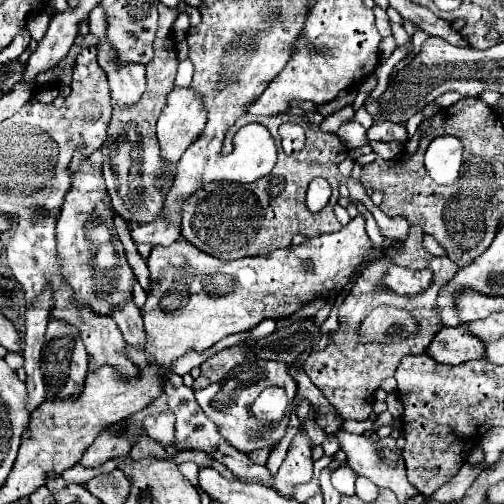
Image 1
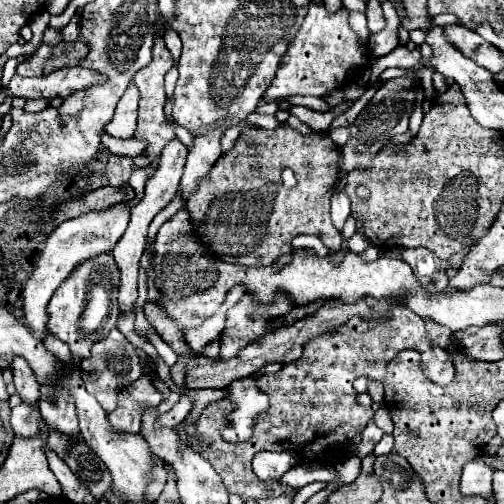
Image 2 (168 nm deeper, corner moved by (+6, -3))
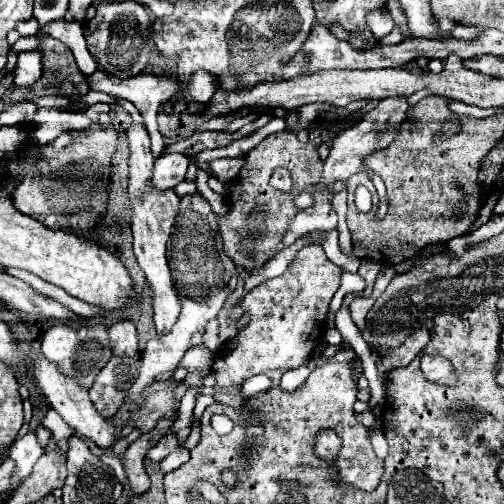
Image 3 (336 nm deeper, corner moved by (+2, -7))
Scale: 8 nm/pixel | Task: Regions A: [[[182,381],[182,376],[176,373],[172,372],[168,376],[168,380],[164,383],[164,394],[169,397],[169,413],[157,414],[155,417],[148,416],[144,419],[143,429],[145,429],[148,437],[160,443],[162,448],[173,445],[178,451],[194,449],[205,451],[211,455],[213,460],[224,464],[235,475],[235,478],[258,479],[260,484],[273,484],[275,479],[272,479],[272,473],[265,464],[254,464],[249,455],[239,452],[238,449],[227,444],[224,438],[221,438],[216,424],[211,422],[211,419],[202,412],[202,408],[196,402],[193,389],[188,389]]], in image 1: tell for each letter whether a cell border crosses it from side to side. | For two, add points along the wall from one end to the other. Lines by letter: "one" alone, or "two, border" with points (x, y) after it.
A: two, border (169, 412), (174, 416), (175, 445)

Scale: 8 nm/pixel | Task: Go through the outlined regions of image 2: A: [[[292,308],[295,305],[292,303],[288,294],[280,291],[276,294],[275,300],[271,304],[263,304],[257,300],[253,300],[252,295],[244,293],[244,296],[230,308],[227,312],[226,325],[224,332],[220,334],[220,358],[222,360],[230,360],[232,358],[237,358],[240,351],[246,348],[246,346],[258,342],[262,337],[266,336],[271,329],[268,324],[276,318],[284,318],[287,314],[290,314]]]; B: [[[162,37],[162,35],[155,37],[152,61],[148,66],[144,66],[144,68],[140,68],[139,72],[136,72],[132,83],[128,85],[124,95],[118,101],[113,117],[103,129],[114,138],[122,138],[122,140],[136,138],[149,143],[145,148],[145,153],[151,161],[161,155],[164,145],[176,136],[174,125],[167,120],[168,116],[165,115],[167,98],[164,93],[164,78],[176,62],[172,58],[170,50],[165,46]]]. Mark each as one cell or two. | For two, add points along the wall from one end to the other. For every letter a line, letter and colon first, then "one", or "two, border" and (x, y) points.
A: one
B: two, border (133, 81), (139, 91), (135, 137)

